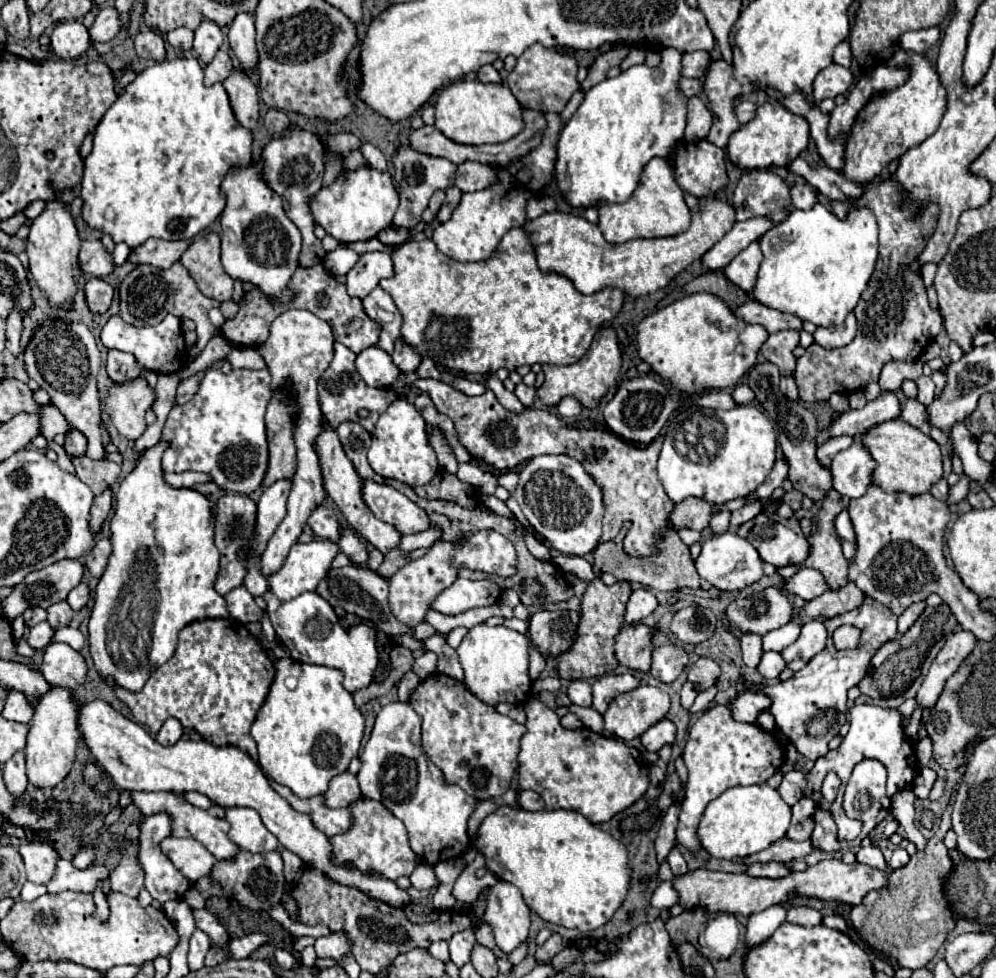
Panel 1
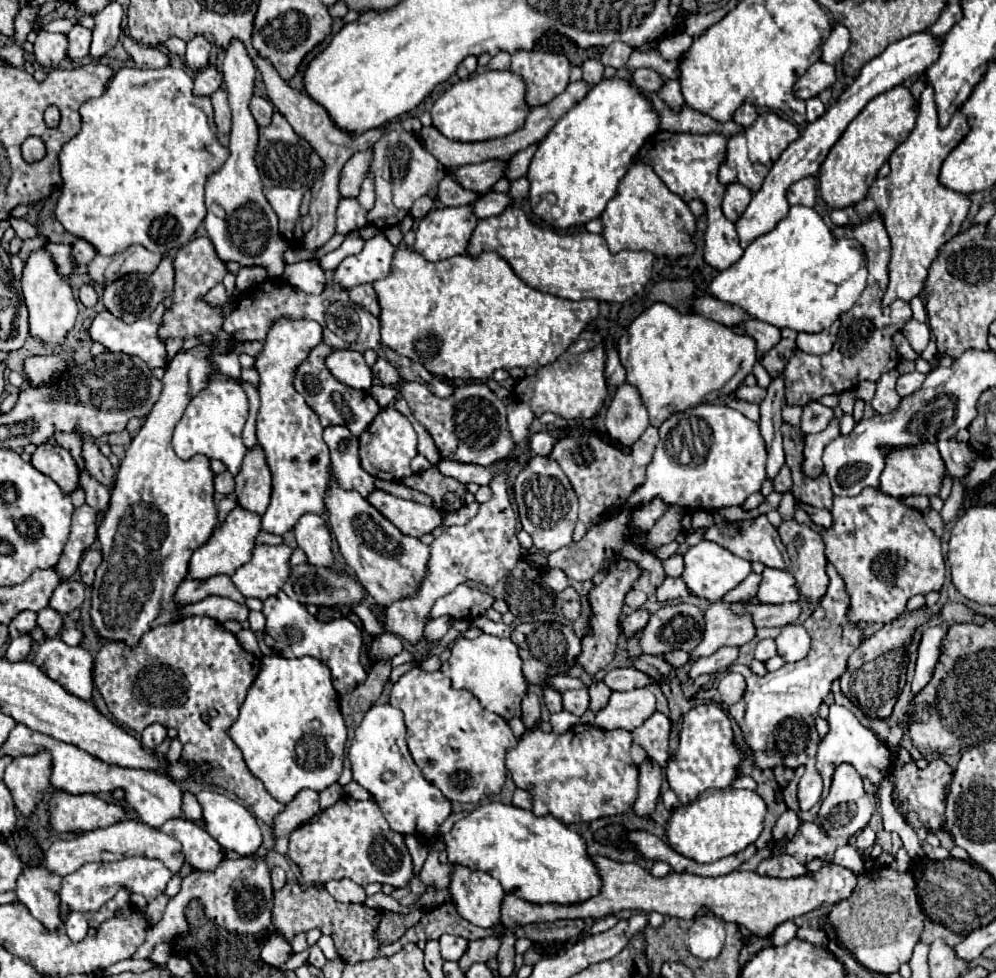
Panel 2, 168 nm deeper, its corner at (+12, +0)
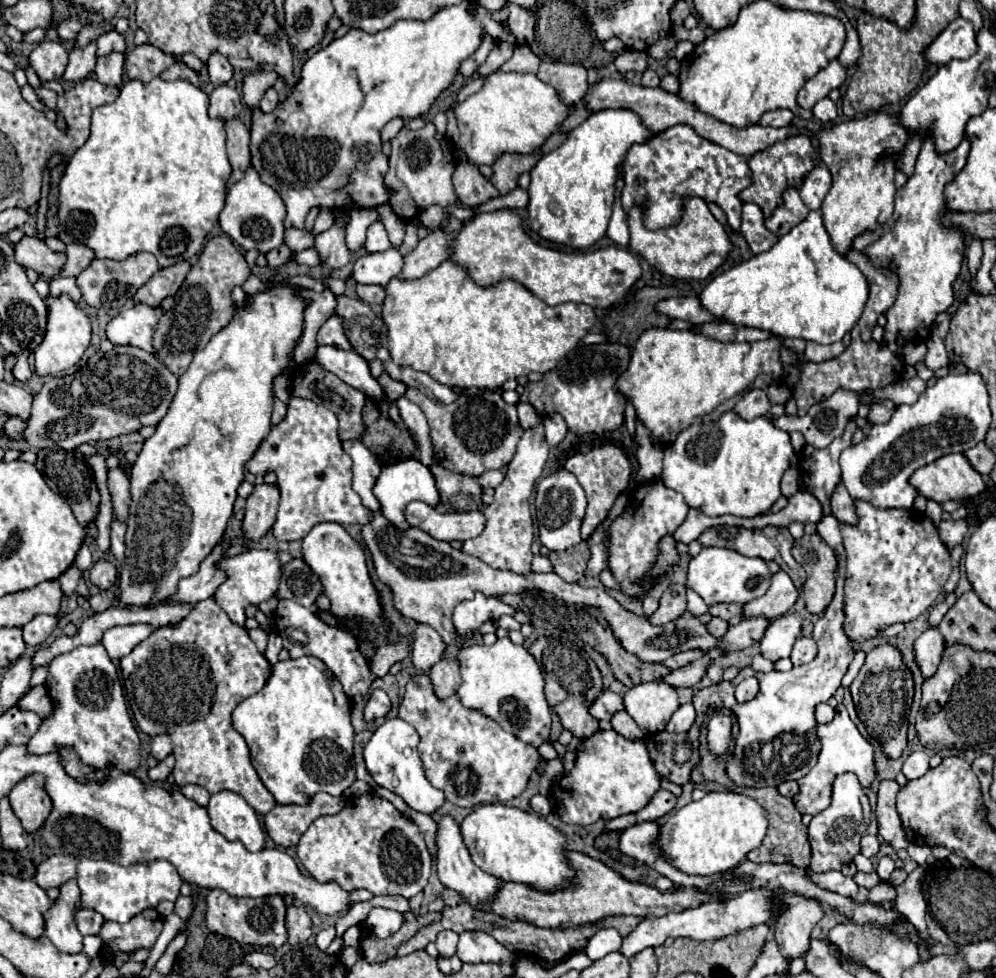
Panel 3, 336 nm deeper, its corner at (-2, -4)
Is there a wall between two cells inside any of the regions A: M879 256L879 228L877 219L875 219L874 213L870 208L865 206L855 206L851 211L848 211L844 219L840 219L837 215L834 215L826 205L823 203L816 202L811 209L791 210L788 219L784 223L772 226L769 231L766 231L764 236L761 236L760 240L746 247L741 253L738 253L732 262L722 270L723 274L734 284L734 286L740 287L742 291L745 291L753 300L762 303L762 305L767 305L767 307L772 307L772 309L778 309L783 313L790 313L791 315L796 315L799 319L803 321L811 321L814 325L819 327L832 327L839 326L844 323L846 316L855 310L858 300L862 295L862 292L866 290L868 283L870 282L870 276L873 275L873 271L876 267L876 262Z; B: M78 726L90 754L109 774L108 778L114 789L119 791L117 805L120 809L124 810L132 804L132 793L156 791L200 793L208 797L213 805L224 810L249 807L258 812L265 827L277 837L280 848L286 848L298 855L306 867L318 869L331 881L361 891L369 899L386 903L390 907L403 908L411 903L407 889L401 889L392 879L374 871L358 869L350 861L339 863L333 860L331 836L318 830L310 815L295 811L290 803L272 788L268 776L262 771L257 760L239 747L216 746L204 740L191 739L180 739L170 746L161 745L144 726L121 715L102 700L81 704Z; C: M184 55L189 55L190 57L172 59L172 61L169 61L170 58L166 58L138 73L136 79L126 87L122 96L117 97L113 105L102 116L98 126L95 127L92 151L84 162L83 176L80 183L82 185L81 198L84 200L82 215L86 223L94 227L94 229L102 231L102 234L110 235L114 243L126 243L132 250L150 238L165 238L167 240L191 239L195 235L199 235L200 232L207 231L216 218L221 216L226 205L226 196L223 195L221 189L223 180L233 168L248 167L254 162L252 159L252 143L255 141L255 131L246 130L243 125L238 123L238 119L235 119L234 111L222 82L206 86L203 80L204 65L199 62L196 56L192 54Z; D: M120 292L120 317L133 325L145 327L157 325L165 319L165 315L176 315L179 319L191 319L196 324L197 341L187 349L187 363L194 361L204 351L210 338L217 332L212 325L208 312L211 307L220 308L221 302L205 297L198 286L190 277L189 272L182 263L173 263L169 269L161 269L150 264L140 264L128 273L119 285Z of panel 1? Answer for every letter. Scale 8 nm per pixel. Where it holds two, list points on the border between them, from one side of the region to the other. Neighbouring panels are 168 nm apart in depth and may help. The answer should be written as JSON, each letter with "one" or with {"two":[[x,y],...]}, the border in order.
{"A":{"two":[[758,241],[762,257],[754,280],[752,298]]},"B":"one","C":"one","D":"one"}

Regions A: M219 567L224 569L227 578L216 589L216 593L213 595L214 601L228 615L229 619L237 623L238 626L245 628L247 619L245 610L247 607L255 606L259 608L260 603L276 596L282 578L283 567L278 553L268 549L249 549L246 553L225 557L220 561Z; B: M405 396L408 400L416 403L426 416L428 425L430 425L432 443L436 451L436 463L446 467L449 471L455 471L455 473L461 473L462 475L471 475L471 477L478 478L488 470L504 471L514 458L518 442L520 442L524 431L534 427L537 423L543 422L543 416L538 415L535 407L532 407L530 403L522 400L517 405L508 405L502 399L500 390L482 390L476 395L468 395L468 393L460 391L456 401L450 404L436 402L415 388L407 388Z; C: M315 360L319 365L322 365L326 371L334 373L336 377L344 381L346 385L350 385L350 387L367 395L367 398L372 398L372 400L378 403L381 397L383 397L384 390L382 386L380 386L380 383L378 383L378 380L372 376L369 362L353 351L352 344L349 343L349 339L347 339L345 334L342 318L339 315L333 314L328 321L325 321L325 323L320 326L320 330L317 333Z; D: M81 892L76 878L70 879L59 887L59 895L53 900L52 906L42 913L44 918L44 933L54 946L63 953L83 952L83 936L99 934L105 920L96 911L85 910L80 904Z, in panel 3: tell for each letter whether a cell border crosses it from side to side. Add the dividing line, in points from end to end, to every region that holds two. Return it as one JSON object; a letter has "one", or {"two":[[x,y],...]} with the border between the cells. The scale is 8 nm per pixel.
{"A":"one","B":{"two":[[517,405],[516,411],[519,425],[524,430]]},"C":{"two":[[317,346],[328,344],[352,350]]},"D":{"two":[[79,902],[76,905],[74,918],[77,929],[83,935]]}}

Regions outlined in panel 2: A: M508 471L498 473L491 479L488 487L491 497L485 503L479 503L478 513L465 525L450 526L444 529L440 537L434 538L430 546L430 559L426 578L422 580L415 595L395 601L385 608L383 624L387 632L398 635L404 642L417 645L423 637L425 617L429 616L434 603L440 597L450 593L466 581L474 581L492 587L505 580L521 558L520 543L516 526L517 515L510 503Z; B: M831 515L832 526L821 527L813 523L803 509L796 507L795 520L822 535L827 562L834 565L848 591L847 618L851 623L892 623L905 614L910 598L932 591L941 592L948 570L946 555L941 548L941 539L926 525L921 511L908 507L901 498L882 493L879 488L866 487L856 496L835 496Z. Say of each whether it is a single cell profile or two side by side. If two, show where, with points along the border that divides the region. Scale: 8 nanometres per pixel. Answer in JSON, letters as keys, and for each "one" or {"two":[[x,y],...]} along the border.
{"A":"one","B":"one"}

